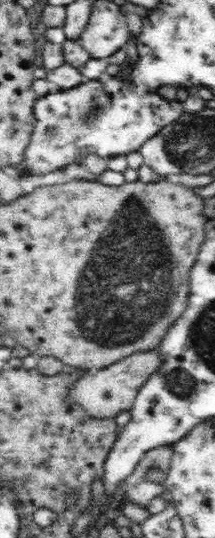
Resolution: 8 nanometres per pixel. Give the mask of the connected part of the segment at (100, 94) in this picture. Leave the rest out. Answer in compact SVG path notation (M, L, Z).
M104 77L96 80L84 80L77 86L53 87L47 94L37 96L32 102L33 122L30 126L30 139L22 152L19 162L18 178L36 178L39 185L46 183L50 175L61 172L73 164L79 163L85 156L96 158L115 158L126 156L131 152L141 150L141 146L150 138L161 132L162 128L177 120L184 114L182 103L178 100L169 101L158 93L142 94L134 92L116 77Z

